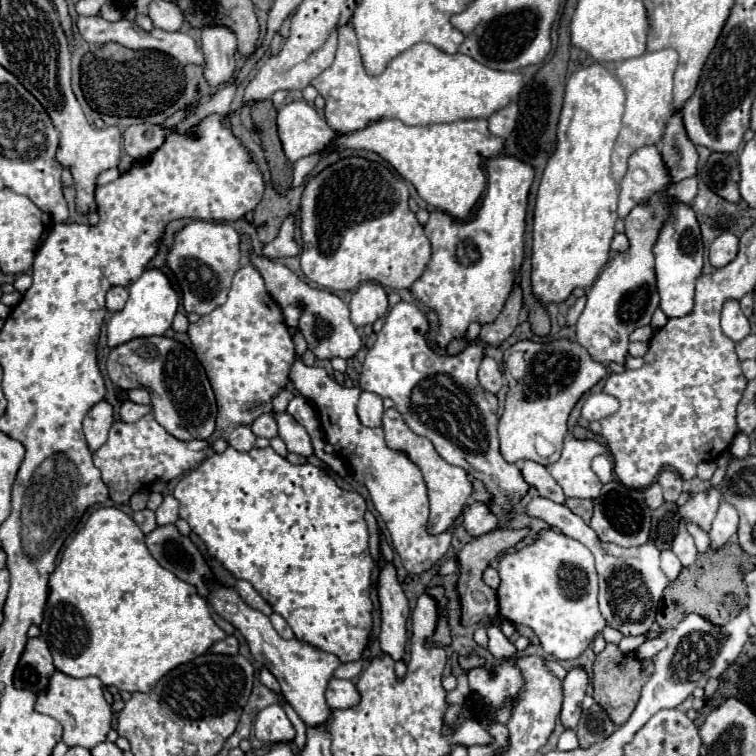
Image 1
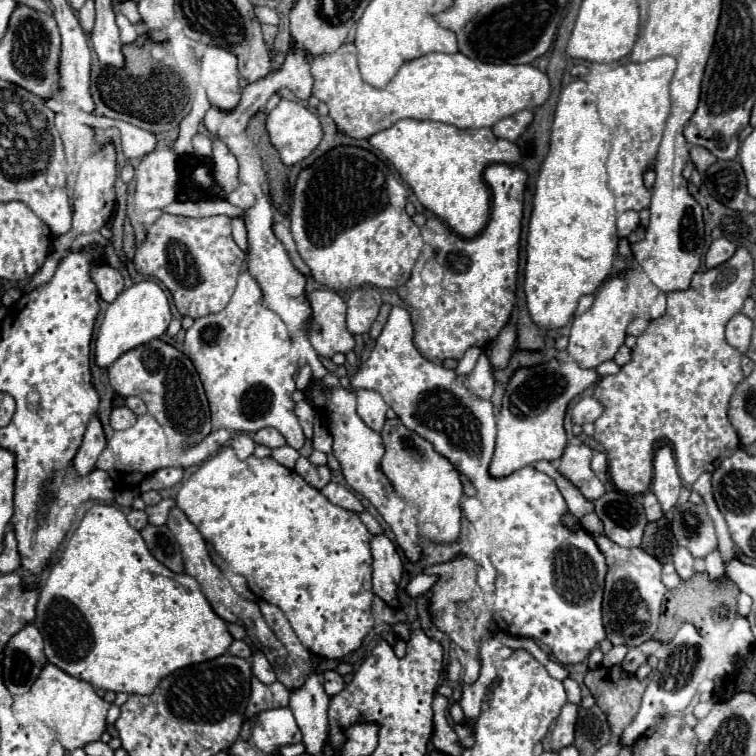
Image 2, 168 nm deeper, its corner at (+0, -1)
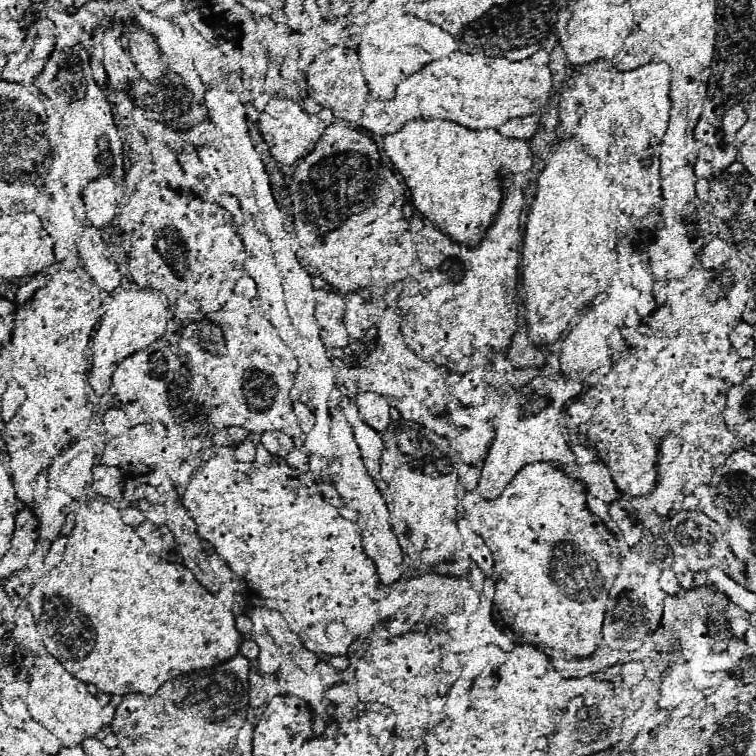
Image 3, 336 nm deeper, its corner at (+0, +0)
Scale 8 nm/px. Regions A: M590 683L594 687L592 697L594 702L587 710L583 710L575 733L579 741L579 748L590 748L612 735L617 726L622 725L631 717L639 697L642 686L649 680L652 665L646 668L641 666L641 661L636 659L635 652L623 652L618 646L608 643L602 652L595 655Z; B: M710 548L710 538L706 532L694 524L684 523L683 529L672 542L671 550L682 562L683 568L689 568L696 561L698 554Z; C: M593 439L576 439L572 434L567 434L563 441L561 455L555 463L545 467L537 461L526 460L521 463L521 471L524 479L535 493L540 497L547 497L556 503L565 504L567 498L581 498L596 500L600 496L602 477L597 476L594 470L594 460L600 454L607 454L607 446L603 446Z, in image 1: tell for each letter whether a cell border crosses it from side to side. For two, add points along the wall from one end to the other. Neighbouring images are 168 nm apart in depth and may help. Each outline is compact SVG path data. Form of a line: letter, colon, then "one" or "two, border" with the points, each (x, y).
A: two, border (595, 703), (603, 708), (616, 726)
B: two, border (683, 528), (693, 539), (695, 549), (699, 553)
C: two, border (547, 467), (549, 474), (562, 489), (566, 498)

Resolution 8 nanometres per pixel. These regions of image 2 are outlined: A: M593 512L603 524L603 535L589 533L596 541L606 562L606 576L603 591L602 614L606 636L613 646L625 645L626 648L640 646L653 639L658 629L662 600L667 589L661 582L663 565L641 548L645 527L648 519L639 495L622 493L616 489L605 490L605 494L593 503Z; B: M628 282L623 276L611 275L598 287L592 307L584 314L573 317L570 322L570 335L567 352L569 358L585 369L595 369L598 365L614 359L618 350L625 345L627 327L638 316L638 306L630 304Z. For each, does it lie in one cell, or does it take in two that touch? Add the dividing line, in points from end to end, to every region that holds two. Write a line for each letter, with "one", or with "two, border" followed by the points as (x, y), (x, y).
A: two, border (603, 535), (624, 547), (640, 547)
B: one

